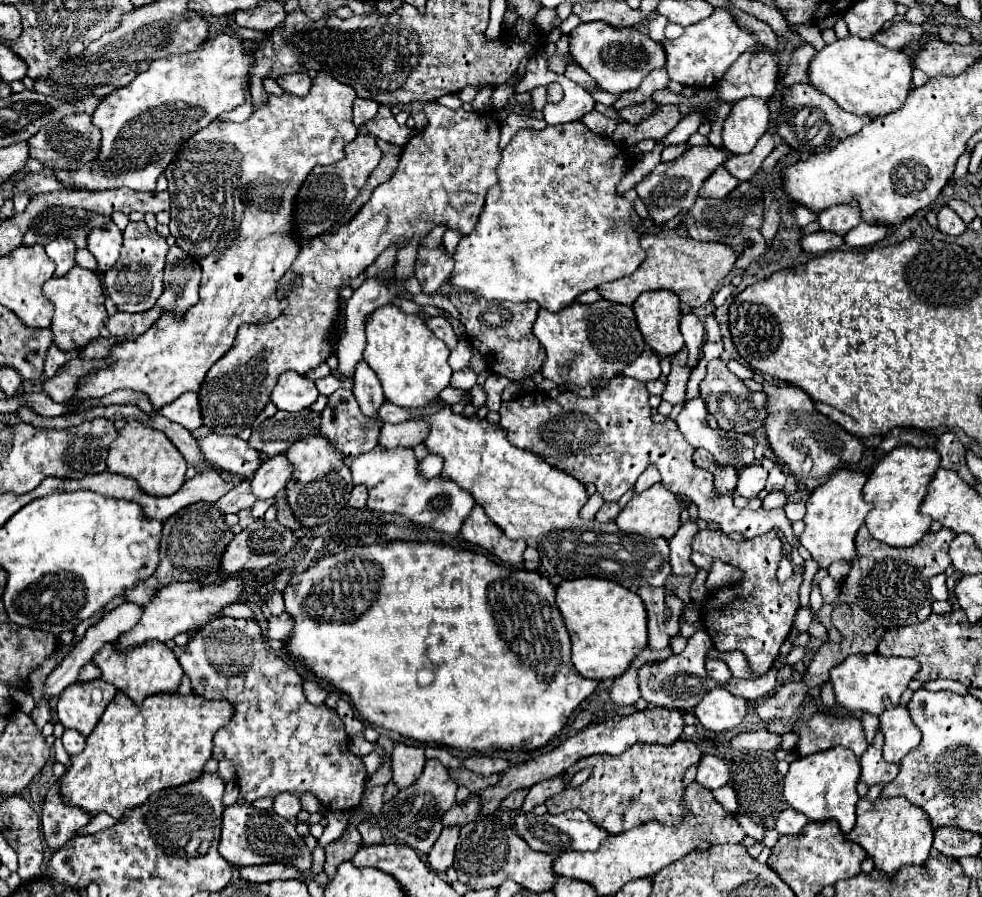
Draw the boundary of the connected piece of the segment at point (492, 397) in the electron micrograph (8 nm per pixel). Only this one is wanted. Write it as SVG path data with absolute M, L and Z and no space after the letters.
M495 373L485 381L485 391L487 391L487 403L485 405L489 407L490 411L499 411L502 403L501 394L507 383L511 383L511 379L499 377Z

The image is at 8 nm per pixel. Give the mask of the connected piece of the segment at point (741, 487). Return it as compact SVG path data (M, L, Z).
M753 463L739 471L735 491L741 497L755 497L755 495L759 495L759 491L763 491L765 481L767 481L767 471L759 463Z

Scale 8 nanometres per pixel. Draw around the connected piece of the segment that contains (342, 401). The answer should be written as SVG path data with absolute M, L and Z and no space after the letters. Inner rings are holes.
M337 389L327 397L327 407L323 409L323 421L319 433L327 437L327 441L345 457L355 457L361 453L369 453L377 445L379 437L379 425L371 417L365 417L349 389Z

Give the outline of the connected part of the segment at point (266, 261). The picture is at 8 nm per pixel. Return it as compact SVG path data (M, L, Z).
M317 73L305 97L289 93L283 93L281 97L269 95L269 99L261 103L247 121L213 121L181 145L177 157L165 171L169 193L173 193L169 231L177 239L177 245L197 259L203 269L199 287L201 299L183 315L181 321L175 321L171 313L165 313L165 317L135 341L113 345L107 355L109 365L79 381L73 405L87 399L101 399L119 389L131 389L147 395L153 409L159 411L179 395L199 391L205 373L233 347L237 329L243 323L259 325L279 317L285 305L275 297L277 283L299 255L299 243L293 239L295 195L315 165L337 163L345 157L343 147L357 137L357 127L351 121L355 97L353 87L339 83L327 73Z

